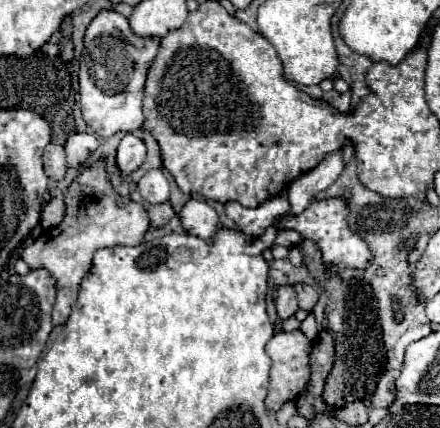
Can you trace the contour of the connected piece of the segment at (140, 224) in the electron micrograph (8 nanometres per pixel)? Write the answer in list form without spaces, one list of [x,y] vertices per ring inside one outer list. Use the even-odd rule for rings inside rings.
[[[104,160],[96,162],[90,168],[84,168],[80,178],[66,192],[66,216],[64,220],[46,230],[34,244],[26,246],[22,258],[30,268],[46,268],[58,284],[58,296],[54,304],[54,324],[64,324],[70,316],[70,310],[78,298],[80,282],[90,272],[92,256],[100,248],[112,246],[136,246],[142,244],[144,234],[150,226],[146,210],[138,202],[128,202],[118,206],[118,194],[106,182]]]

